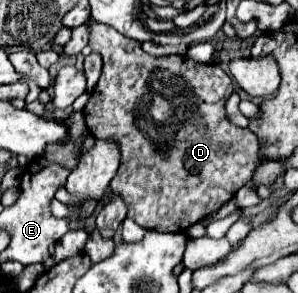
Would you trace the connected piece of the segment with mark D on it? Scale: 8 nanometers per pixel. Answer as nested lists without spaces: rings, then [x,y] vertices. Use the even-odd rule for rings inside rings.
[[[93,19],[87,21],[89,25],[89,45],[95,53],[99,53],[103,57],[103,73],[99,77],[99,83],[95,87],[95,93],[91,95],[83,117],[87,123],[87,129],[93,137],[97,139],[113,139],[119,143],[121,147],[121,167],[117,171],[117,175],[111,181],[111,191],[119,193],[125,203],[129,203],[129,219],[133,219],[137,225],[145,227],[145,229],[155,229],[159,233],[177,233],[183,229],[189,229],[191,225],[203,221],[205,217],[209,217],[213,211],[217,211],[219,207],[223,207],[229,199],[235,197],[235,193],[247,183],[251,181],[255,169],[261,165],[261,155],[259,155],[259,139],[253,131],[249,129],[241,129],[237,125],[233,125],[225,113],[225,103],[233,93],[233,81],[231,77],[215,63],[195,63],[189,57],[181,57],[181,55],[163,55],[163,57],[153,57],[149,53],[145,53],[141,49],[141,45],[137,41],[125,39],[125,35],[121,35],[119,31],[113,31],[113,27],[105,27]]]

